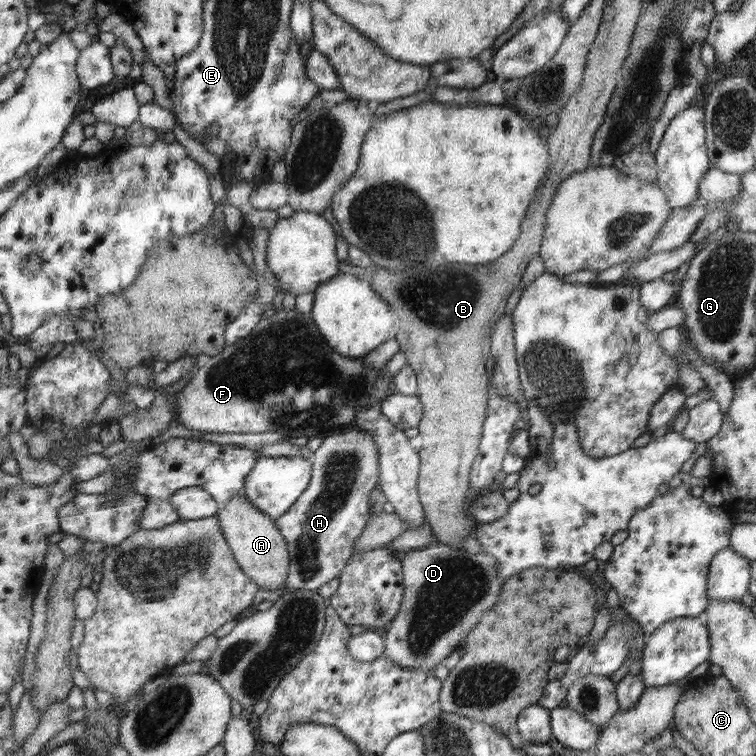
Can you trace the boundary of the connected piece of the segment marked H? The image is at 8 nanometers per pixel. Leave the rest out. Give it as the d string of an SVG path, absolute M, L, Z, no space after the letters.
M360 428L325 435L312 459L311 486L286 515L275 520L291 554L286 589L317 591L342 574L355 553L356 539L370 522L371 494L379 481L379 445Z

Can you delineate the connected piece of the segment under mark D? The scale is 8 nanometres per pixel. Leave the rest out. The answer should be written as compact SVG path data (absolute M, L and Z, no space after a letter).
M433 540L432 543L427 544L422 549L412 549L408 551L404 557L402 557L403 564L403 588L405 590L402 600L402 606L400 607L399 614L395 615L395 620L389 627L383 629L385 641L384 641L384 658L388 658L390 661L396 661L402 668L422 670L423 672L433 672L440 663L445 663L449 654L460 645L462 638L467 638L468 634L471 634L474 627L479 626L481 620L483 620L484 614L492 610L492 607L496 606L496 603L500 602L500 598L503 598L503 586L507 582L506 578L500 578L499 564L494 556L479 552L477 554L470 554L469 551L464 548L452 548L450 545L445 545L437 540Z

